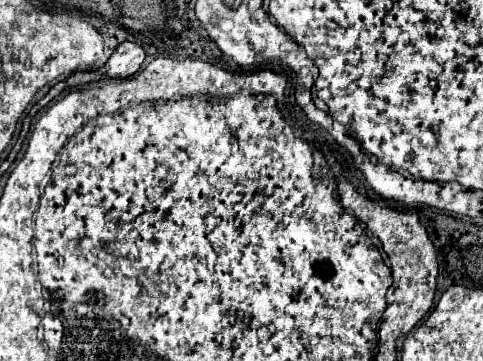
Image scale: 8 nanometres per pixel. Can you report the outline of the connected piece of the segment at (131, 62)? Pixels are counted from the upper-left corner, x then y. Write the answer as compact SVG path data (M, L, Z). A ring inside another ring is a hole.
M125 41L113 51L109 61L105 63L105 75L109 79L125 79L139 71L143 59L145 59L143 47L137 43Z

